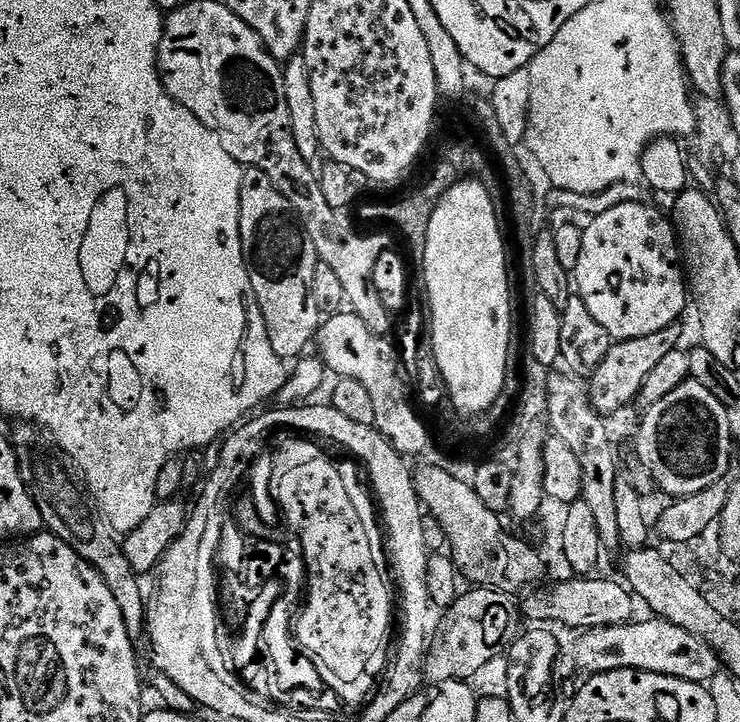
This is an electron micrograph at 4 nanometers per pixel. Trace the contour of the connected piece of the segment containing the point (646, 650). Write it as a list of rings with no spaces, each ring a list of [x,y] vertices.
[[[659,618],[647,619],[585,631],[576,644],[577,666],[585,668],[585,673],[588,674],[629,668],[666,674],[702,685],[707,685],[722,672],[716,651],[706,646],[706,642],[694,638],[694,634],[682,630],[682,626],[674,626]]]

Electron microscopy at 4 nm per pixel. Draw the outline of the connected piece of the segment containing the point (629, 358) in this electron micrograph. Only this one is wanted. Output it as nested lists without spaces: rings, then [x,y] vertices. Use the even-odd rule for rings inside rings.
[[[675,323],[655,334],[613,343],[606,358],[598,365],[588,382],[590,402],[600,415],[611,416],[610,414],[622,411],[628,403],[631,405],[635,401],[642,390],[642,382],[646,382],[646,377],[656,369],[658,362],[662,362],[666,354],[681,347],[680,339],[683,338],[684,332],[680,327],[679,323]]]

